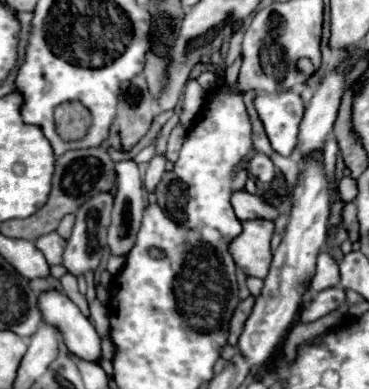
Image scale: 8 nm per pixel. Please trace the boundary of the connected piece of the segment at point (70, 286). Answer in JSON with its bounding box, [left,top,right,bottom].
[60,274,90,316]

